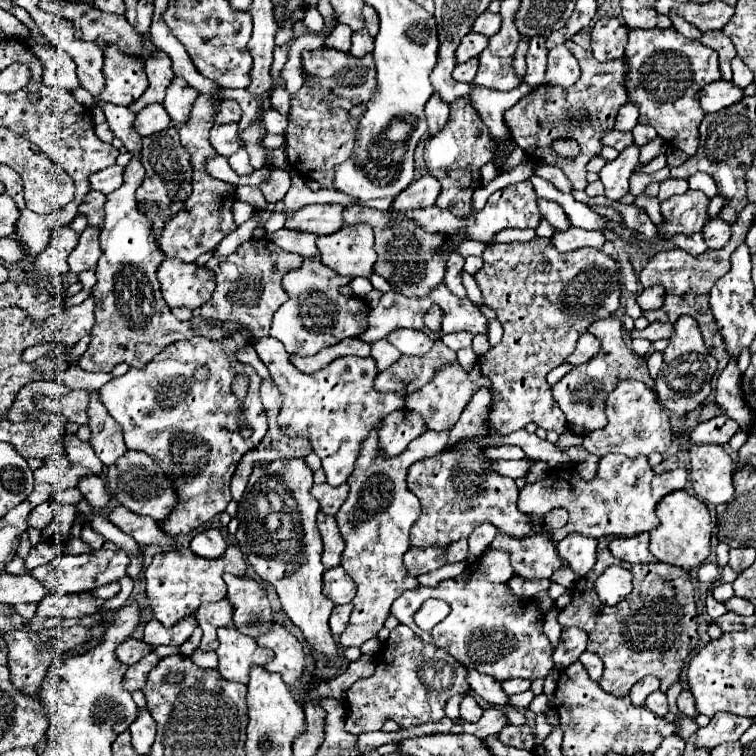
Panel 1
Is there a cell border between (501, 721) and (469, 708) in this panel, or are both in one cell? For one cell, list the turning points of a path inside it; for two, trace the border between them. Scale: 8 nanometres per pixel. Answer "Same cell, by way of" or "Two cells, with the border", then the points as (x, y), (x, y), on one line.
Two cells, with the border (461, 721), (467, 721), (470, 723), (478, 722), (481, 719), (481, 716), (483, 715), (484, 711)

